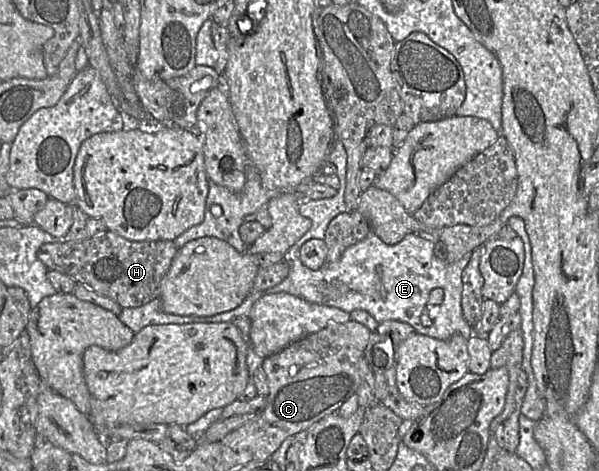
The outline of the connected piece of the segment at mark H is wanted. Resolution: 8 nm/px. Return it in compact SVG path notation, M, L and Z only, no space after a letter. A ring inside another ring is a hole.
M109 230L82 241L55 240L43 244L38 250L38 258L48 268L63 273L83 284L99 295L108 297L120 305L121 308L140 307L160 294L160 285L167 274L178 248L172 240L130 241Z

